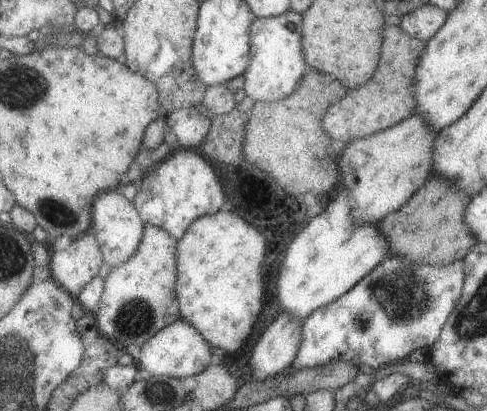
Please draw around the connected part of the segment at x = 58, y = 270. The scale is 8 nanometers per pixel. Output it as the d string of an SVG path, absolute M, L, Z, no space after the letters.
M92 230L74 238L68 249L57 250L50 258L53 279L74 299L98 275L103 263L99 242Z

